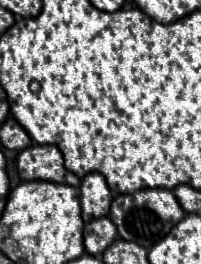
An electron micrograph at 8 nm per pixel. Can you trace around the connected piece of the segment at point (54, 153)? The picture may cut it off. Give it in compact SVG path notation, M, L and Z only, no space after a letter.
M30 145L30 149L22 149L18 153L18 173L24 181L44 179L66 185L80 185L80 179L64 167L62 153L56 145Z

